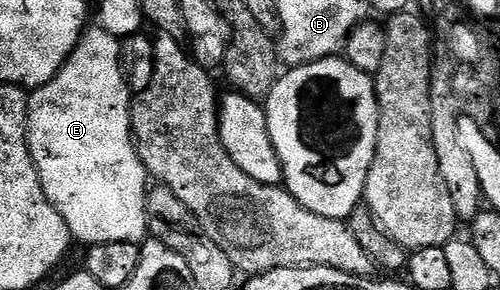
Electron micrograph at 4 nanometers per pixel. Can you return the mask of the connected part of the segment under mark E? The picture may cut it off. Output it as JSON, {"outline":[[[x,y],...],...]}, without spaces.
{"outline":[[[91,25],[84,30],[78,45],[65,61],[62,69],[45,85],[34,88],[27,101],[27,144],[35,162],[41,185],[45,189],[45,197],[61,213],[65,225],[69,225],[72,240],[76,244],[90,245],[105,241],[129,241],[142,244],[149,235],[147,221],[147,193],[149,190],[149,176],[141,157],[135,148],[135,140],[131,137],[131,101],[133,92],[127,87],[127,82],[121,69],[121,39],[120,36],[109,33],[102,25]]]}

